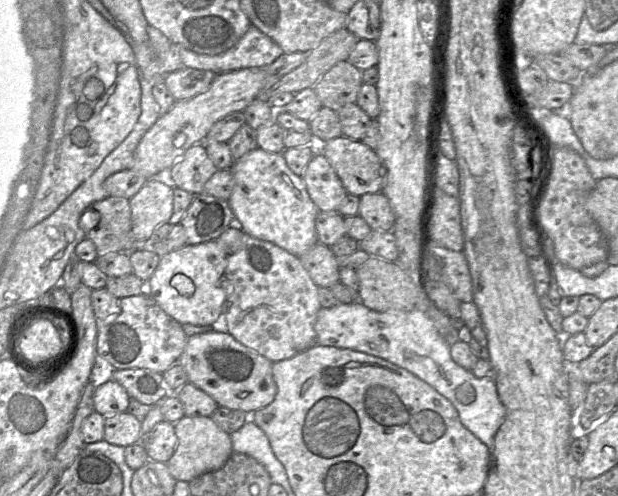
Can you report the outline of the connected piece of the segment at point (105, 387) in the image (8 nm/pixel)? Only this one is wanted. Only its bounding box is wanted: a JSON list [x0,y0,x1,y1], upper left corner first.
[94,380,130,417]

